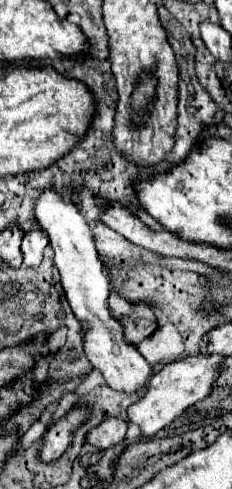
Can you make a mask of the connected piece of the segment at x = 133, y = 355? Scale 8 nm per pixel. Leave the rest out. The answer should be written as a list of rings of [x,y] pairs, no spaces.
[[[45,191],[35,205],[35,217],[41,229],[47,233],[49,243],[55,251],[55,267],[61,273],[61,283],[63,283],[67,301],[75,317],[81,323],[87,323],[87,329],[81,331],[87,359],[95,369],[101,371],[107,385],[111,385],[113,389],[125,391],[125,393],[137,391],[147,383],[151,367],[145,361],[145,357],[139,353],[137,345],[125,339],[123,325],[119,323],[119,319],[113,317],[113,313],[107,307],[109,277],[103,271],[101,259],[97,255],[93,237],[89,233],[89,227],[83,215],[77,211],[73,203],[63,201],[55,191]]]

